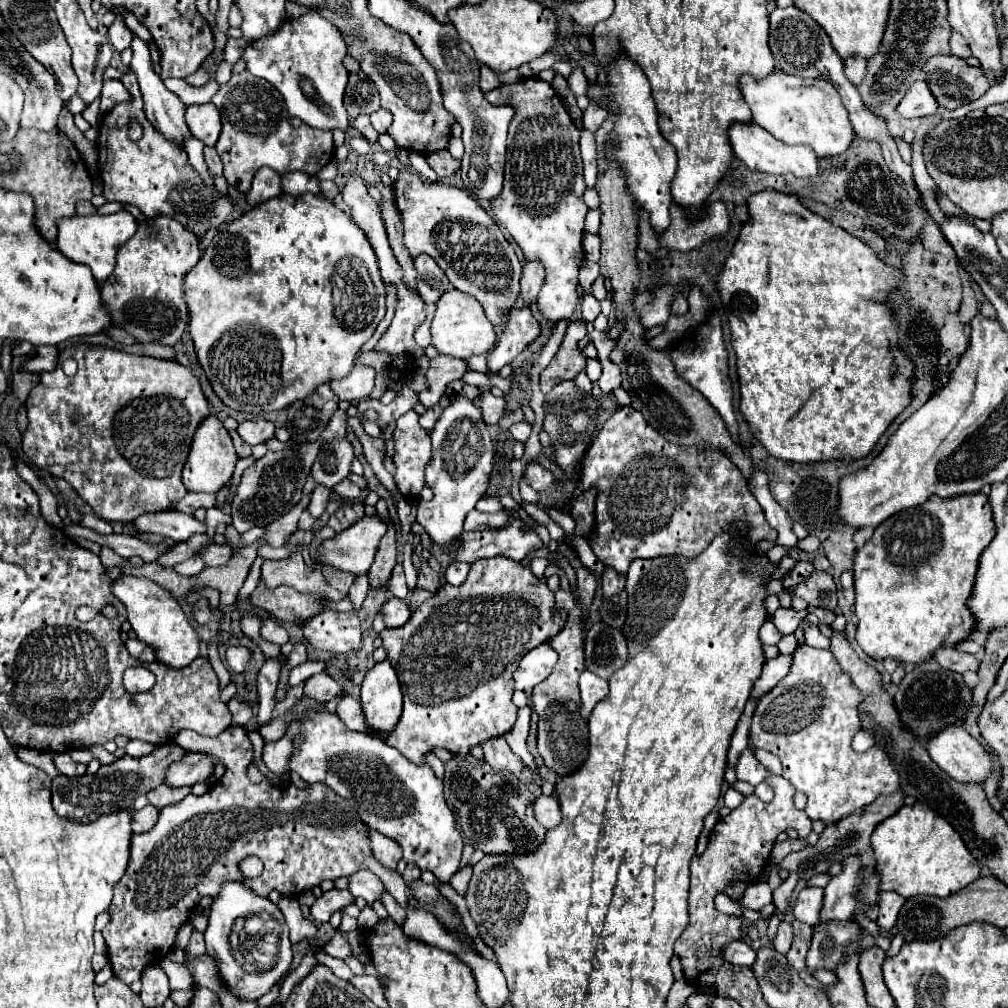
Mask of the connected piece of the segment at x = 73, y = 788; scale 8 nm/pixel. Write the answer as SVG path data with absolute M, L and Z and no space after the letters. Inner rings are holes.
M166 742L166 744L158 744L156 750L148 756L142 756L142 758L124 756L124 758L116 760L114 764L100 766L100 772L94 774L94 776L86 774L86 776L80 776L80 778L68 778L68 776L54 778L54 782L52 782L54 810L62 818L82 822L92 812L110 814L112 810L130 808L134 804L136 796L148 794L152 788L160 786L164 782L164 774L168 770L168 766L176 760L180 760L184 754L188 754L188 750L184 750L176 742Z

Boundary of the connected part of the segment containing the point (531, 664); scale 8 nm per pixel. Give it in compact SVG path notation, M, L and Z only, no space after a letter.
M540 644L536 650L530 650L518 664L514 678L514 688L530 692L536 684L546 680L558 660L558 654L548 646Z

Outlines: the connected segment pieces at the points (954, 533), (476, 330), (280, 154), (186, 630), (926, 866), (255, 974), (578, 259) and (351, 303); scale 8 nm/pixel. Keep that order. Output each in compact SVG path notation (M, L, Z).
M980 492L948 500L930 498L920 506L920 510L910 508L884 520L854 558L858 646L872 658L894 658L900 664L916 666L930 660L938 648L956 646L966 640L976 626L976 618L972 618L974 614L966 602L972 596L978 558L992 542L992 536L992 510L988 510L988 498Z
M456 288L446 290L436 304L436 314L432 320L432 346L440 354L468 360L474 354L490 352L494 344L496 344L496 332L494 326L488 322L480 302Z
M250 72L234 74L228 84L220 86L218 94L212 98L212 104L220 110L220 116L222 116L222 134L216 142L216 150L224 162L224 176L228 180L230 190L248 192L252 186L254 174L262 166L268 166L268 168L276 170L278 174L288 174L294 170L300 170L306 174L316 174L320 168L324 168L332 160L332 154L334 154L332 132L330 130L326 130L326 132L316 130L316 128L300 122L298 118L290 116L282 94L270 82L256 78Z
M122 574L112 582L112 594L118 596L118 600L126 606L128 622L132 624L132 630L138 634L142 642L150 644L156 650L156 656L160 662L172 668L184 668L198 656L200 640L170 590L158 586L148 578Z
M912 804L902 806L894 816L880 822L872 834L872 850L876 872L880 876L880 890L898 892L904 898L912 898L916 894L930 894L930 896L950 896L958 890L966 888L980 876L980 868L976 866L972 854L968 852L960 834L930 806L926 804Z
M240 880L222 882L218 896L210 906L210 920L204 936L206 952L216 958L220 976L240 998L258 1000L274 986L274 982L282 980L290 968L292 944L280 908L268 898L258 896Z
M538 78L494 88L486 92L486 100L494 106L512 106L514 118L522 118L522 128L518 128L520 134L510 134L504 188L498 198L490 200L492 214L522 248L524 258L542 262L546 270L546 280L538 294L542 316L550 324L570 320L580 302L578 270L584 262L582 234L588 212L582 200L586 184L578 146L580 132L556 90Z
M282 194L278 198L262 202L260 206L250 208L240 218L230 222L224 232L218 232L212 238L212 244L202 254L200 262L184 276L184 298L190 310L190 336L194 340L198 362L202 364L216 396L228 408L254 416L288 408L296 400L304 400L308 394L314 394L320 384L342 380L348 370L352 370L360 348L370 340L376 326L384 318L384 294L384 284L380 282L380 272L376 270L376 256L372 254L372 246L368 246L364 232L352 222L350 216L338 210L332 202L328 202L324 196L314 194L304 194L296 198Z

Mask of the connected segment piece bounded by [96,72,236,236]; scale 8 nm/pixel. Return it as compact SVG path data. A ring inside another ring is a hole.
M126 72L124 82L126 80L130 102L120 102L104 116L100 138L96 142L100 176L104 184L102 196L108 202L114 200L122 204L134 204L146 218L154 218L158 214L174 218L196 236L204 236L210 228L220 228L228 222L228 216L236 206L234 198L230 194L220 194L216 186L204 184L200 174L190 166L184 146L168 140L144 116L144 102L136 76ZM130 120L136 120L144 130L142 138L136 142L128 138Z

